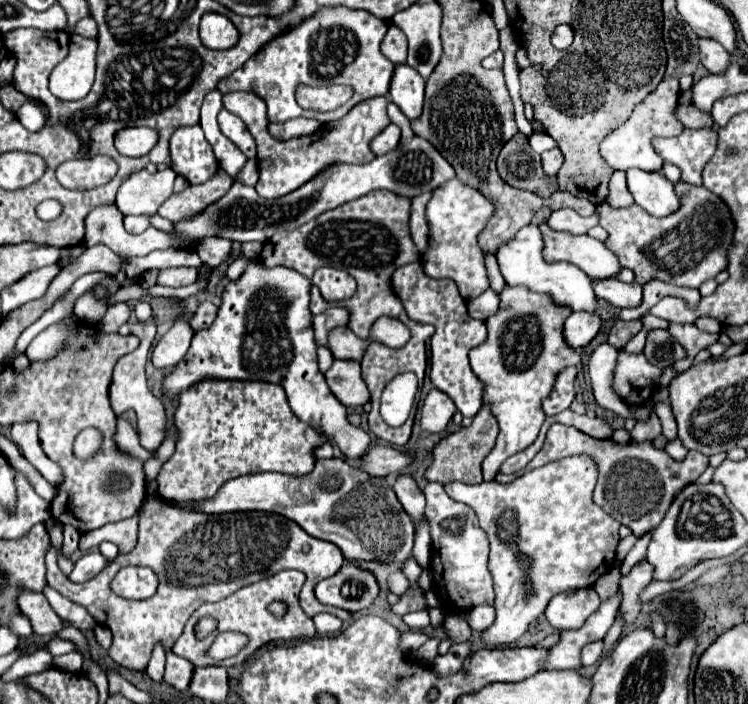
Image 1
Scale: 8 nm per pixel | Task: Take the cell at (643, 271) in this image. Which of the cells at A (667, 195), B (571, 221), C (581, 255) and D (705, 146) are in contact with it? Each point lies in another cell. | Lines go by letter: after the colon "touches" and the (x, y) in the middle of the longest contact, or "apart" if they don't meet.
A: touches (667, 215)
B: touches (599, 216)
C: touches (613, 253)
D: touches (691, 183)

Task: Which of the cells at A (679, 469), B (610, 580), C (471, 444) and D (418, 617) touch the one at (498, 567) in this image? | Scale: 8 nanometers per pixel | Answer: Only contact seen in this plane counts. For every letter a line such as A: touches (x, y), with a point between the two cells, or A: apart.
A: touches (594, 486)
B: touches (601, 575)
C: touches (463, 482)
D: apart

